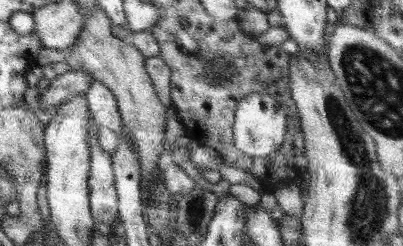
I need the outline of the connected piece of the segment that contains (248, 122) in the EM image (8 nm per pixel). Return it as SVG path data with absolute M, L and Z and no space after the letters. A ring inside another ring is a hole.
M252 93L239 100L233 123L235 148L247 156L270 157L281 146L287 132L287 119L284 108L265 94Z

